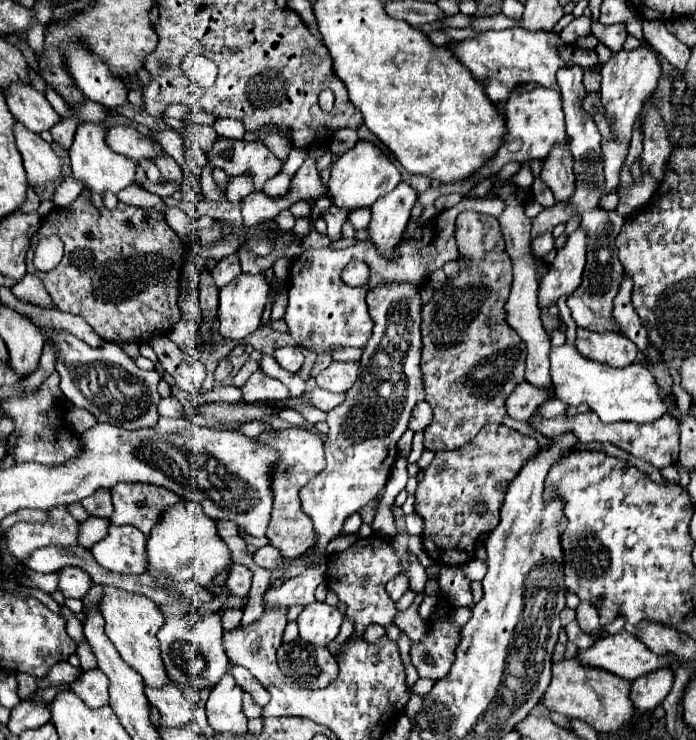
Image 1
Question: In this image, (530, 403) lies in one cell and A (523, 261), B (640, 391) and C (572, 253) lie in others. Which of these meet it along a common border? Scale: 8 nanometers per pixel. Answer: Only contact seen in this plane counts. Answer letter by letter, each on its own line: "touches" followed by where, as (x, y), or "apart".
A: touches (537, 385)
B: touches (553, 390)
C: apart

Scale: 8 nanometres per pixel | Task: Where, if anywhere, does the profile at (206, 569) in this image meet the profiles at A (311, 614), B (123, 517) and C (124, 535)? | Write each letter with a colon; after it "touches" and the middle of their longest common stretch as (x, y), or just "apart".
A: apart
B: touches (163, 516)
C: touches (145, 552)

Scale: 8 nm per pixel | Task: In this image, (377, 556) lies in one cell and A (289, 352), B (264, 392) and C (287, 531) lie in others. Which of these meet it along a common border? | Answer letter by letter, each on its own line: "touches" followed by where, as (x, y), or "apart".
A: apart
B: apart
C: apart

